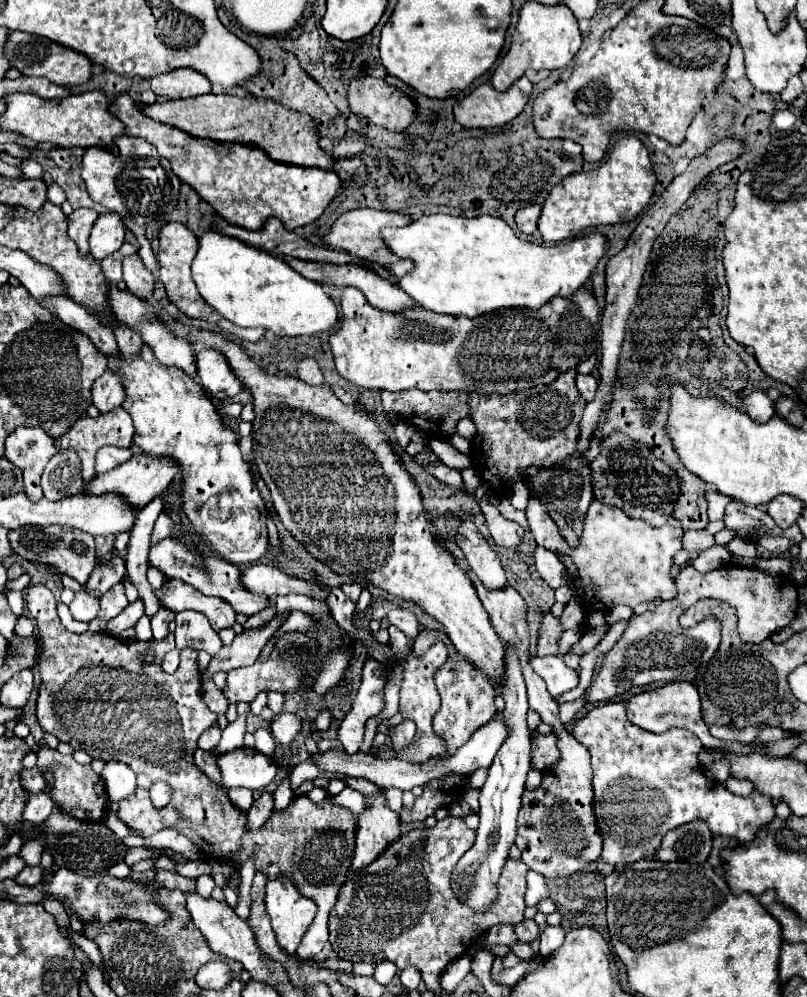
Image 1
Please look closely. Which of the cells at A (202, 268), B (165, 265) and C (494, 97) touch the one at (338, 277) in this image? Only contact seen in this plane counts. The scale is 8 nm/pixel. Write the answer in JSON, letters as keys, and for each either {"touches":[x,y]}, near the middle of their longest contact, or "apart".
{"A":{"touches":[298,272]},"B":"apart","C":"apart"}

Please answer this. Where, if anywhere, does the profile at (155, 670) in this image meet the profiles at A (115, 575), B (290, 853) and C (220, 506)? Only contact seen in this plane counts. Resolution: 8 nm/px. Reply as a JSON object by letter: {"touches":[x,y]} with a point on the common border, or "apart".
{"A":"apart","B":{"touches":[239,846]},"C":"apart"}

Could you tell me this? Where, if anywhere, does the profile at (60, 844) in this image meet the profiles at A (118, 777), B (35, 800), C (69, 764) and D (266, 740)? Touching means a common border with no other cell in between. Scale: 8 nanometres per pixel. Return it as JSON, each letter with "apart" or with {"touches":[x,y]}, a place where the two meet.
{"A":"apart","B":{"touches":[42,821]},"C":{"touches":[76,817]},"D":"apart"}

